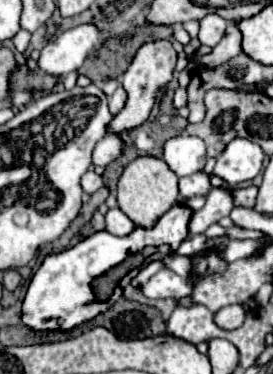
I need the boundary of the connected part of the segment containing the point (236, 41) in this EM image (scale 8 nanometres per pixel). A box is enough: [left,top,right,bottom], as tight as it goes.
[200,22,242,68]

